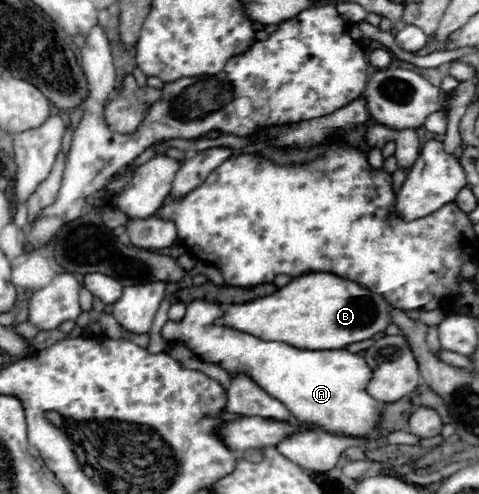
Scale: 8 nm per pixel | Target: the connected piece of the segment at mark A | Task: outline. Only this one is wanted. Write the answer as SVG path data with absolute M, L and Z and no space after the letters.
M196 300L196 302L188 304L188 310L186 310L186 316L182 322L168 320L164 324L162 336L168 342L186 344L204 362L220 364L228 372L236 372L236 368L244 368L244 372L248 372L248 376L252 376L252 380L256 380L256 384L260 384L260 388L264 388L270 396L276 396L276 400L280 400L292 412L292 416L302 424L326 428L332 432L342 432L348 436L366 436L366 434L374 432L374 428L378 424L378 410L376 410L378 402L372 400L372 396L368 396L368 392L366 392L366 384L372 378L372 370L368 368L366 360L360 354L352 354L344 348L324 352L324 350L298 350L284 342L266 342L252 334L244 334L244 332L236 332L232 328L220 328L220 326L212 324L212 320L216 320L216 316L220 316L220 312L224 312L224 308L220 304Z

